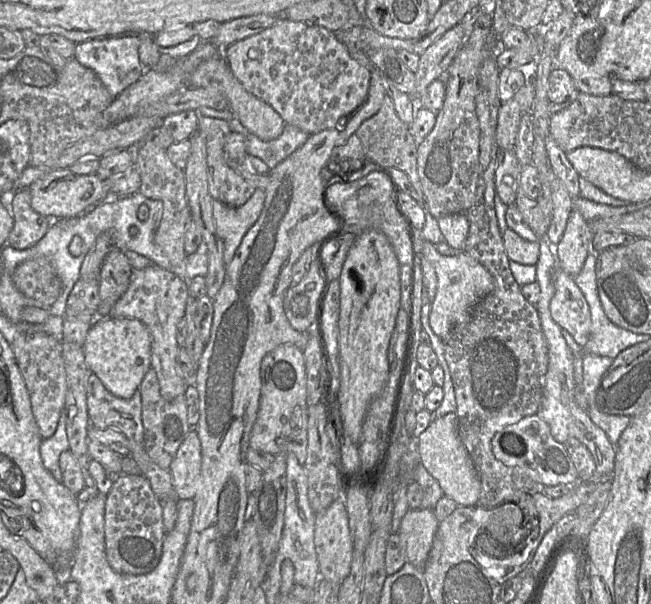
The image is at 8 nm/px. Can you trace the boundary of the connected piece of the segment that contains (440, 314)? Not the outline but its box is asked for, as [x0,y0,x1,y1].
[407,221,493,340]

